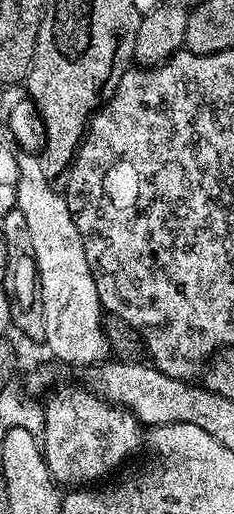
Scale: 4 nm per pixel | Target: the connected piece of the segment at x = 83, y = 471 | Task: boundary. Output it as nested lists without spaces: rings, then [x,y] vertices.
[[[87,390],[60,391],[57,395],[49,394],[47,396],[49,399],[42,403],[44,460],[50,469],[52,478],[56,480],[57,484],[68,489],[80,489],[85,485],[99,484],[96,482],[103,475],[108,475],[115,467],[122,466],[139,449],[140,442],[143,439],[145,442],[146,439],[145,428],[131,411],[127,411],[124,407],[117,407],[115,403],[108,402],[95,390]]]

